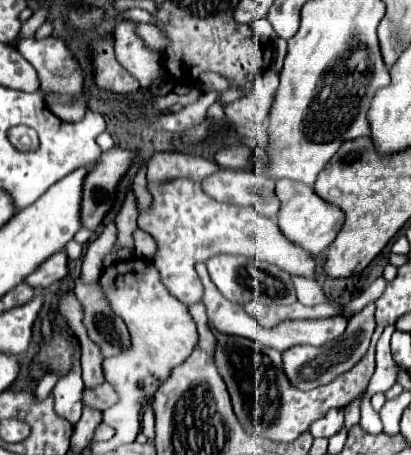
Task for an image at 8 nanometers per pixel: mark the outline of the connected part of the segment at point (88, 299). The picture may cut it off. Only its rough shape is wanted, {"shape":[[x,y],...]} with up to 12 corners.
{"shape":[[76,280],[88,338],[102,356],[130,350],[130,332],[100,286]]}

